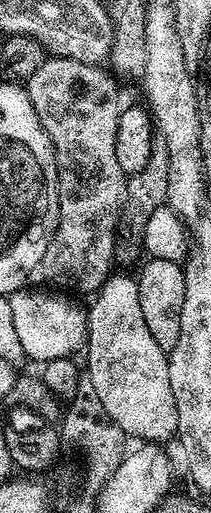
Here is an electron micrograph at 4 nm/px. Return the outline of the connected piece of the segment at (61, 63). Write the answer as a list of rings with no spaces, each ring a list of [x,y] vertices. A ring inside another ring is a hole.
[[[48,57],[44,61],[44,65],[40,65],[40,69],[36,69],[36,73],[32,73],[32,77],[25,80],[24,83],[28,101],[32,103],[32,109],[36,109],[36,117],[40,117],[40,125],[44,129],[44,133],[48,133],[48,137],[52,141],[52,145],[54,146],[54,160],[58,166],[58,224],[56,225],[54,236],[48,245],[48,249],[44,249],[40,275],[43,275],[51,283],[47,283],[51,288],[57,289],[62,293],[69,293],[74,297],[79,297],[78,295],[93,296],[105,285],[106,280],[110,278],[112,274],[112,268],[110,266],[114,263],[114,251],[116,255],[116,244],[119,242],[118,227],[120,231],[120,228],[123,226],[122,210],[126,204],[126,181],[128,177],[124,173],[124,169],[120,169],[120,161],[116,161],[116,125],[118,124],[118,113],[120,110],[118,87],[114,84],[113,77],[115,78],[115,76],[109,70],[106,72],[104,68],[105,66],[102,65],[76,61],[73,57],[69,59]]]

